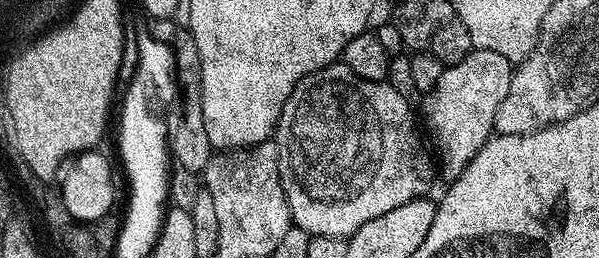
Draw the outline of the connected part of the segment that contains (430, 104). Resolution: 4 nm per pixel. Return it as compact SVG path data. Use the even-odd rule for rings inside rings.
M473 48L453 66L445 66L442 76L438 76L438 84L423 95L422 122L428 125L427 137L430 142L432 137L438 170L445 174L445 179L457 178L493 137L494 116L498 112L498 104L502 104L502 100L506 100L506 92L510 92L513 73L514 64L506 60L506 56Z

